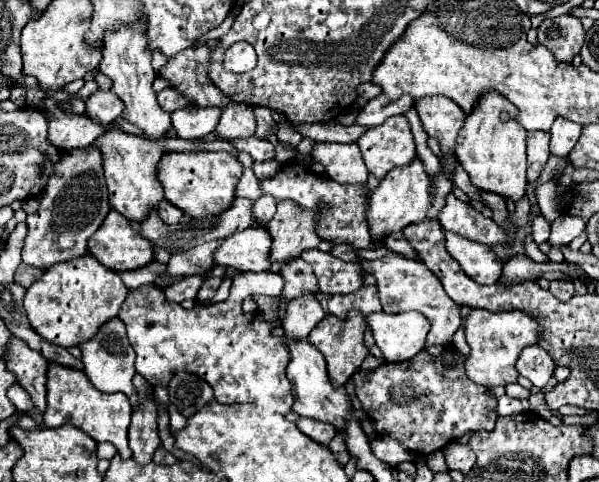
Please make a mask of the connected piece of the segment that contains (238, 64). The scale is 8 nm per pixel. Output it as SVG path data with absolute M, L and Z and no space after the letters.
M238 41L224 51L222 65L228 71L250 71L256 67L256 51L250 43Z

